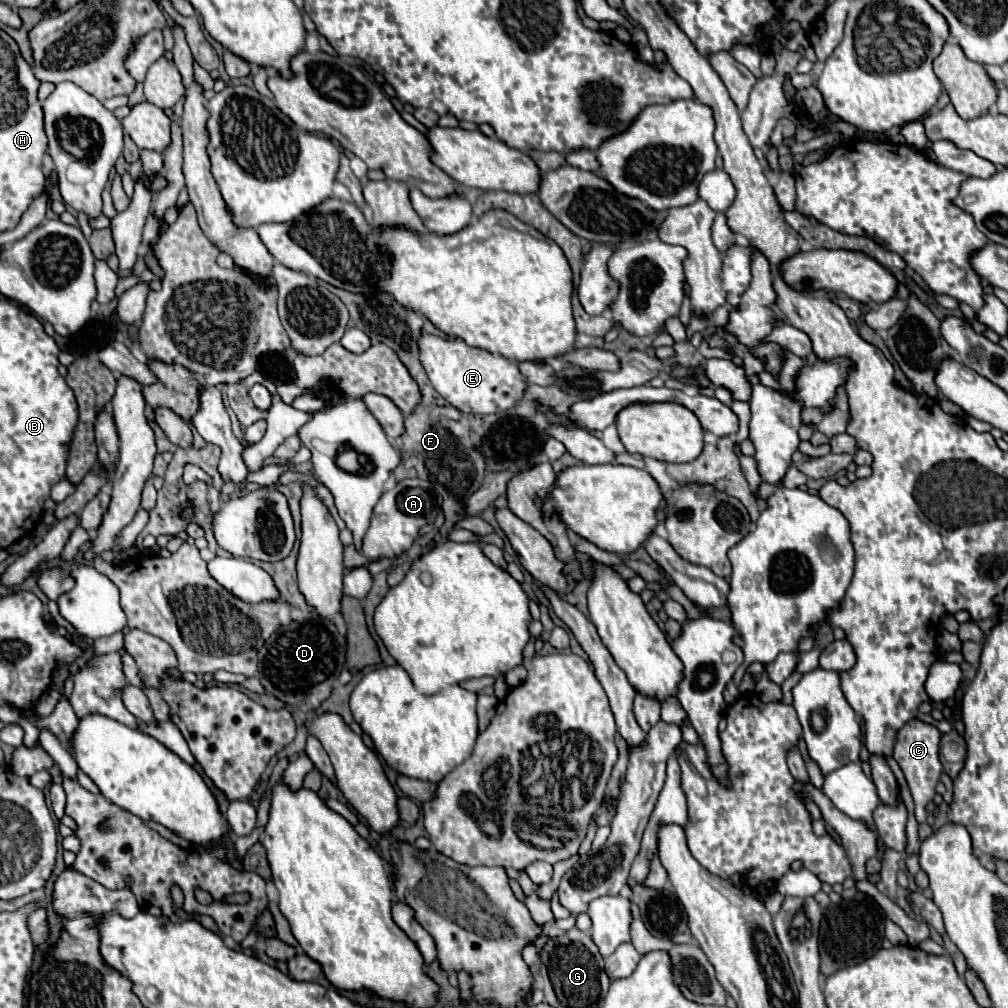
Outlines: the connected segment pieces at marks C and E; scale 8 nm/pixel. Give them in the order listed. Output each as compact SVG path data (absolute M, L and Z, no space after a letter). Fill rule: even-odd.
M909 720L895 736L893 758L897 760L897 764L905 774L907 786L914 800L914 815L919 823L925 823L927 820L927 802L933 800L935 784L939 782L939 776L943 772L943 766L939 760L939 740L941 740L941 732L935 726L919 720Z
M421 332L417 346L419 346L419 360L433 388L461 412L471 412L471 414L503 412L515 406L527 390L527 382L517 370L517 364L509 362L499 354L491 354L481 348L471 348L461 338L455 336L441 338Z

